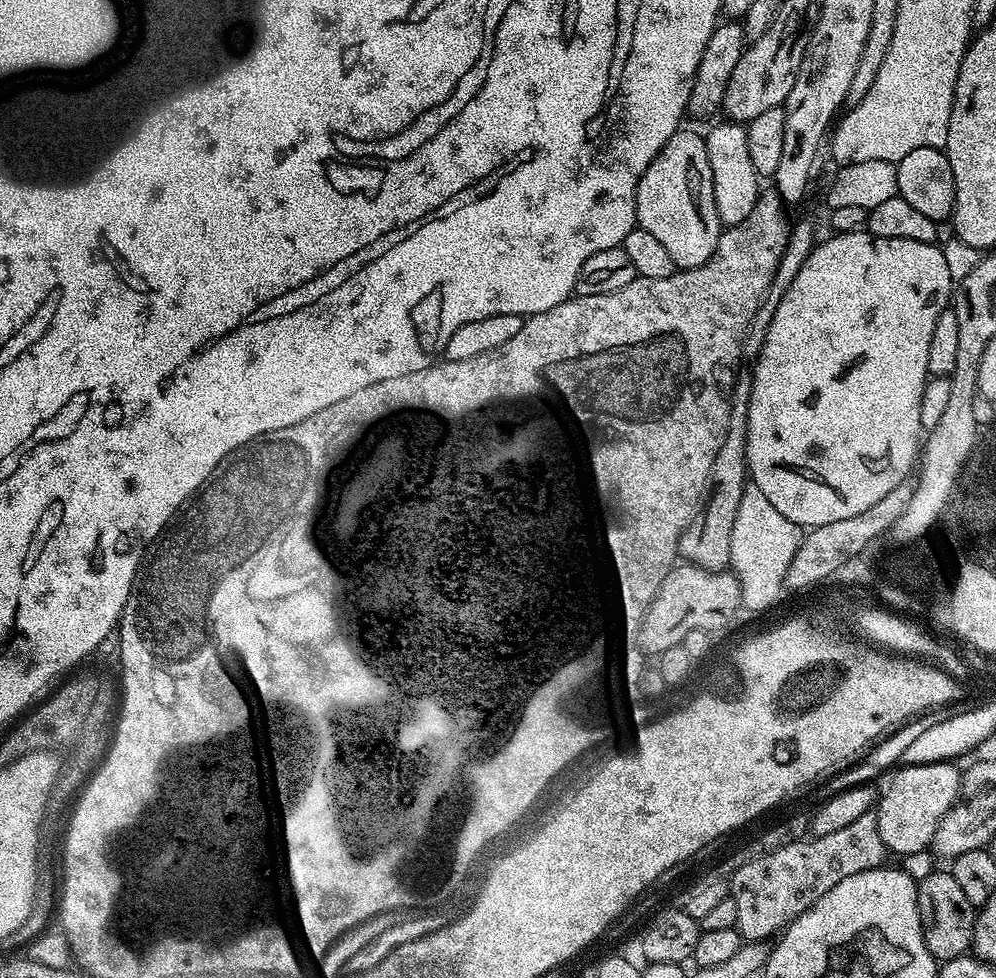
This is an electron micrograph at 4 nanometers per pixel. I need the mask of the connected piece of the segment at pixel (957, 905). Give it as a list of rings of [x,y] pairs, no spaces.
[[[951,871],[932,872],[924,877],[921,875],[916,889],[924,941],[932,957],[943,962],[965,955],[972,947],[978,910],[968,901],[966,893],[958,887],[958,882],[954,882]]]

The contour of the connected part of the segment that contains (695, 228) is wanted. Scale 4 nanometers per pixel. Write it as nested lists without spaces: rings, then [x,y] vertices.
[[[688,126],[681,127],[658,150],[654,162],[646,166],[646,174],[638,182],[638,194],[636,195],[636,223],[639,227],[650,230],[654,238],[658,238],[670,258],[674,258],[677,269],[697,268],[706,263],[716,253],[718,238],[722,231],[722,225],[718,218],[718,206],[714,202],[714,178],[710,170],[710,154],[706,154],[706,139],[696,132],[691,132]]]

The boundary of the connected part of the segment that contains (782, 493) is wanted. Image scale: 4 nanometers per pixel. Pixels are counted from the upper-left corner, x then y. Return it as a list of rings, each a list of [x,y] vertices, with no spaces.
[[[867,230],[837,232],[829,237],[829,240],[821,239],[813,248],[810,258],[802,264],[802,270],[798,270],[798,278],[794,278],[790,290],[786,290],[782,302],[778,302],[778,310],[774,310],[774,322],[770,322],[760,357],[754,362],[752,393],[748,403],[747,458],[751,483],[762,490],[762,494],[766,494],[771,504],[780,513],[786,514],[790,522],[799,524],[804,530],[863,514],[865,510],[870,510],[870,506],[886,498],[894,486],[905,483],[913,475],[922,448],[920,407],[922,390],[930,379],[930,338],[934,338],[938,314],[949,311],[954,296],[954,283],[946,266],[943,247],[910,242],[910,238],[878,238]]]

